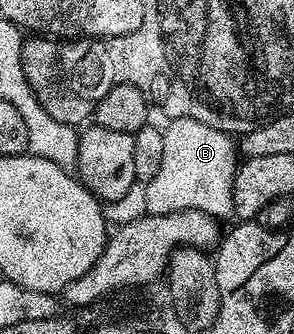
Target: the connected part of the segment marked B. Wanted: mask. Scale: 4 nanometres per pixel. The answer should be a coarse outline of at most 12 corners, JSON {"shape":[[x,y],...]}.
{"shape":[[203,121],[164,124],[147,212],[233,215],[239,151]]}

